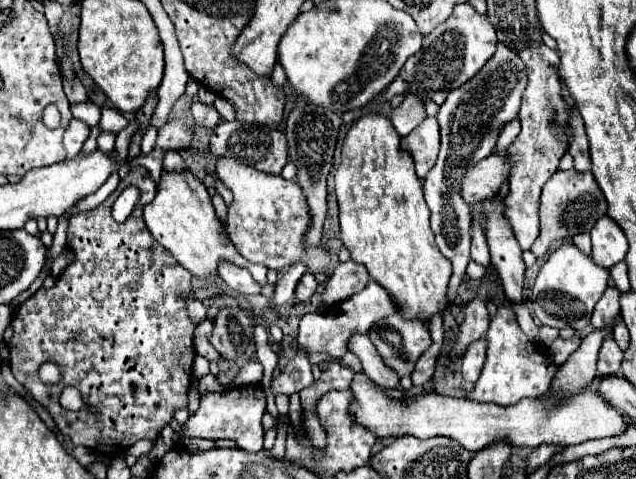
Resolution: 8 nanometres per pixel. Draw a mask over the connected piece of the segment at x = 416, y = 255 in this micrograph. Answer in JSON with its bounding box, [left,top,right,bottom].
[334,113,452,321]

